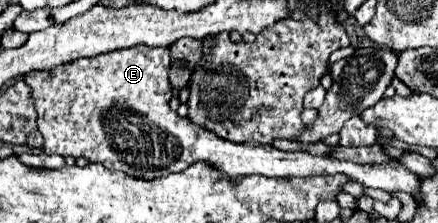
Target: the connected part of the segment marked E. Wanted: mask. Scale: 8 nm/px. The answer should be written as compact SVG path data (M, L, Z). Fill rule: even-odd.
M135 45L131 49L57 65L49 71L27 73L25 81L33 89L39 131L45 139L43 151L61 157L85 157L89 163L103 163L107 169L125 171L131 177L143 179L163 177L183 171L197 161L207 161L231 177L315 177L325 173L345 173L353 181L371 189L383 189L389 193L405 191L413 199L421 197L421 179L395 161L381 165L355 165L351 161L313 157L303 151L285 153L273 145L261 145L255 141L233 143L191 123L187 117L179 117L169 107L169 99L173 97L169 63L167 49ZM109 129L115 129L115 137L129 137L127 143L113 143Z

